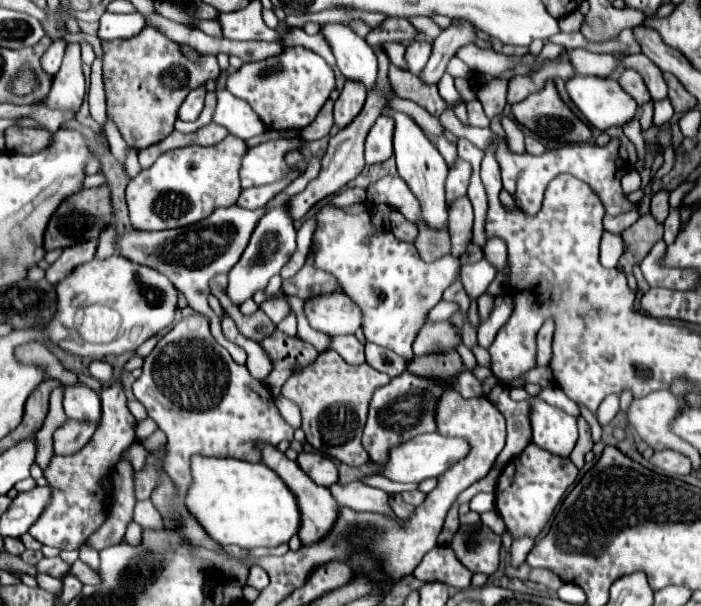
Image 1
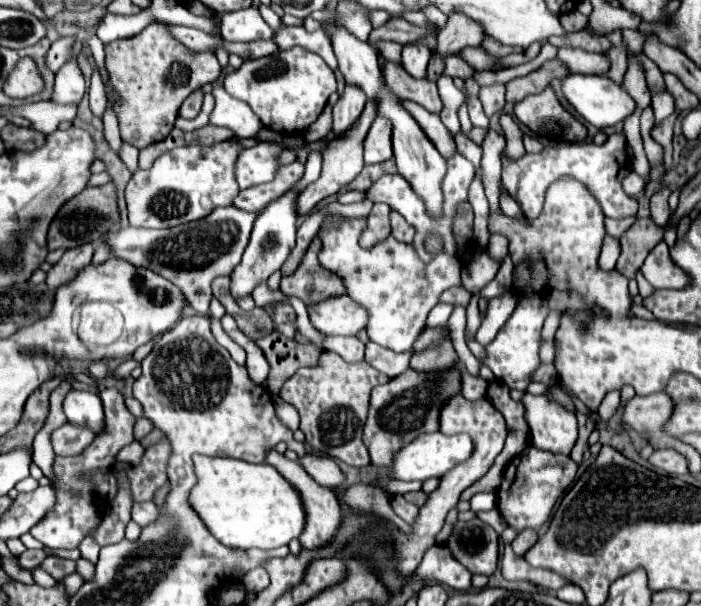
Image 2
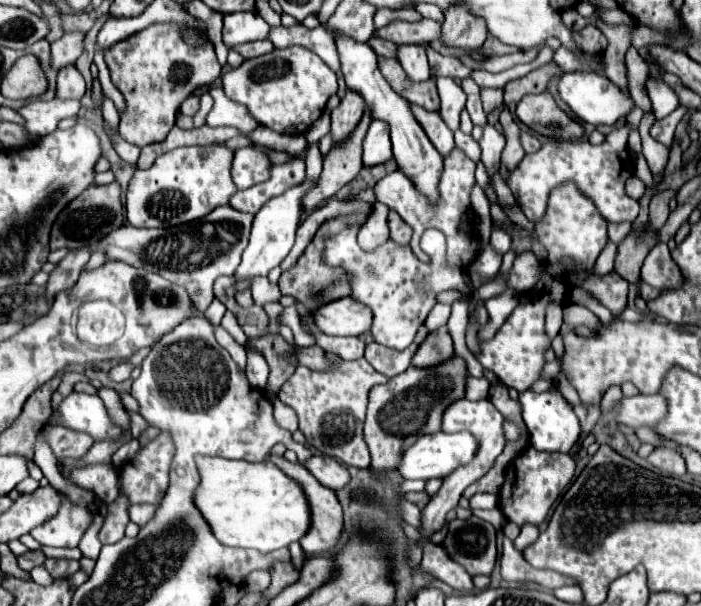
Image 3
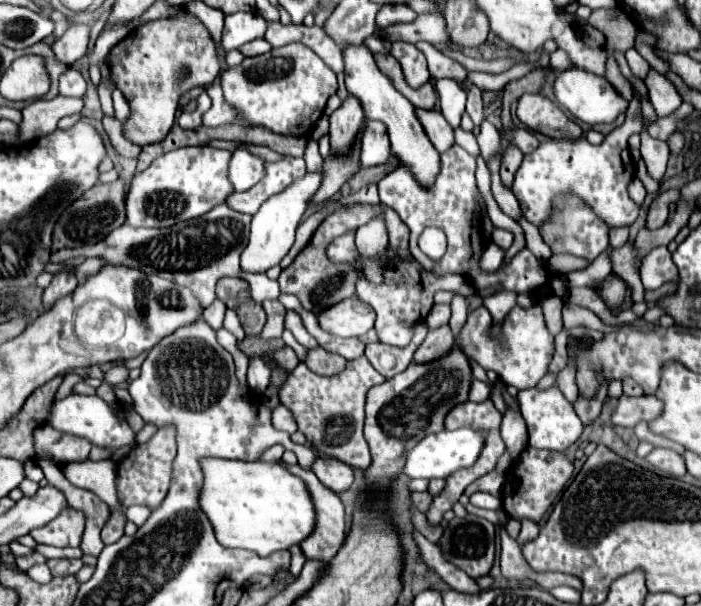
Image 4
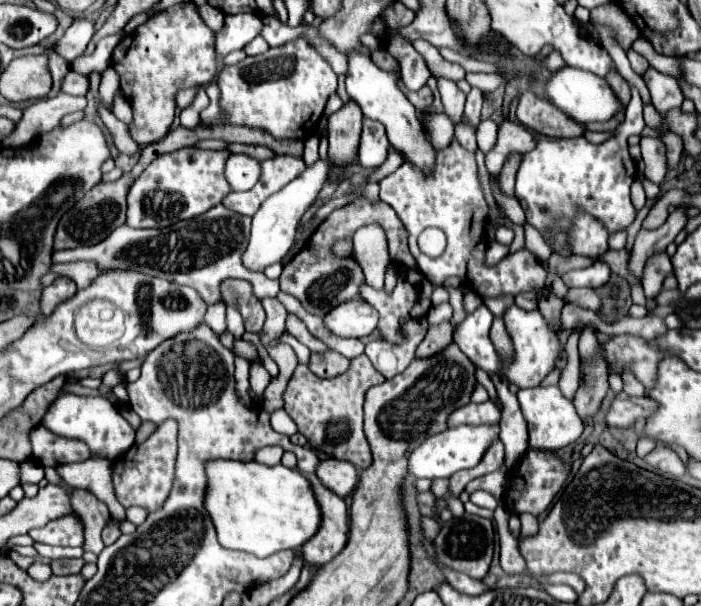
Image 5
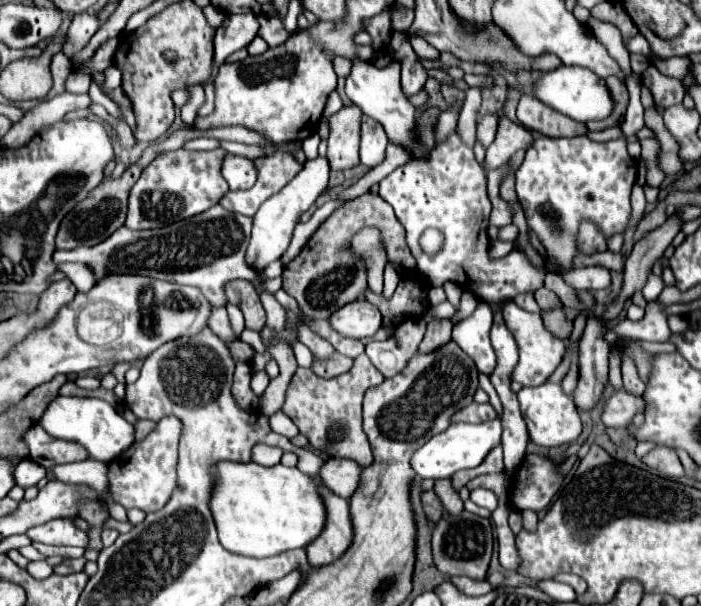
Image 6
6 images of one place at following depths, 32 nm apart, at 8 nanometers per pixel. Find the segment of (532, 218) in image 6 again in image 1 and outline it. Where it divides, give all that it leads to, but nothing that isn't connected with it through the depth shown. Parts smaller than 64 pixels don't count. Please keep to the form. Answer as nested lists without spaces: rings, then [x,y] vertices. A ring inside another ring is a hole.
[[[504,139],[496,148],[496,160],[500,164],[503,189],[510,192],[516,206],[528,214],[536,214],[540,210],[548,182],[562,172],[568,172],[580,178],[582,182],[590,184],[590,188],[602,198],[608,214],[620,214],[630,208],[636,208],[636,204],[630,204],[624,198],[624,192],[620,188],[620,178],[628,172],[628,164],[618,156],[618,140],[612,140],[606,148],[600,148],[596,144],[574,144],[558,150],[546,150],[542,156],[532,156],[528,152],[524,154],[510,152]]]

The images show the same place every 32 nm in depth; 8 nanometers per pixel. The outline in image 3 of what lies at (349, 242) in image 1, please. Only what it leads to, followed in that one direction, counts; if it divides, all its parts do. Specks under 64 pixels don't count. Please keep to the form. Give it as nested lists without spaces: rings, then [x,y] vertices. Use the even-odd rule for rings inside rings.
[[[352,224],[344,228],[344,232],[328,236],[328,240],[324,240],[324,262],[348,272],[348,278],[352,280],[350,296],[372,310],[370,332],[378,344],[394,350],[408,348],[442,290],[458,288],[472,294],[472,290],[464,284],[460,268],[448,268],[448,264],[444,264],[444,254],[434,256],[430,264],[424,264],[414,256],[410,246],[400,246],[392,240],[374,252],[364,252],[356,242],[360,228],[362,224]]]

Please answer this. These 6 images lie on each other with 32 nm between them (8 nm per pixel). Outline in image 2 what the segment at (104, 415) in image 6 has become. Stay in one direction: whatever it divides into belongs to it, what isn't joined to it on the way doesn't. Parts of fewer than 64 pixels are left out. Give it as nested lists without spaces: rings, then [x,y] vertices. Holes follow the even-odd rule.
[[[70,390],[64,400],[64,414],[68,422],[86,426],[94,434],[104,430],[104,408],[98,394],[88,390]]]

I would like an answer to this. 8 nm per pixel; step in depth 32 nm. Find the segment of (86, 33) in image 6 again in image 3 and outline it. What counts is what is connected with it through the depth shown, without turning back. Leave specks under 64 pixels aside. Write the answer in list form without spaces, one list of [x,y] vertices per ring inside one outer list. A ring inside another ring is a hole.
[[[84,32],[64,34],[60,40],[52,42],[50,62],[52,68],[62,68],[64,64],[74,64],[84,50]]]

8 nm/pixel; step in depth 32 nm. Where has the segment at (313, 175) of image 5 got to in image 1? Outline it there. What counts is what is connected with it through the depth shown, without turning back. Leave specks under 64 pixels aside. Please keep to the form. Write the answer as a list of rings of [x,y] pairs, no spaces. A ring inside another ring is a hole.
[[[280,204],[276,208],[272,208],[256,226],[256,230],[252,232],[250,244],[244,250],[242,258],[234,264],[232,272],[228,272],[228,298],[240,306],[242,302],[246,302],[248,298],[252,298],[258,290],[264,290],[270,282],[272,276],[280,274],[282,266],[290,260],[290,256],[296,250],[296,230],[294,230],[294,220],[288,216],[286,204]]]

